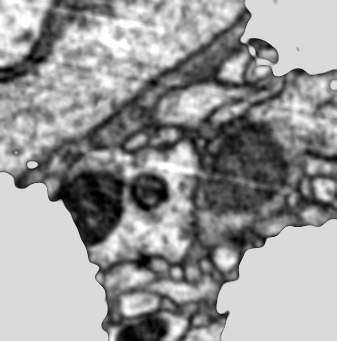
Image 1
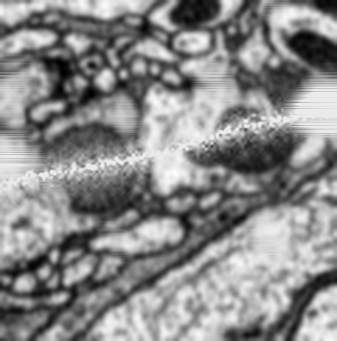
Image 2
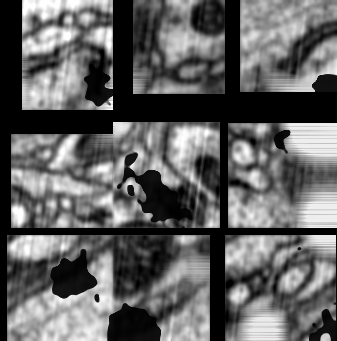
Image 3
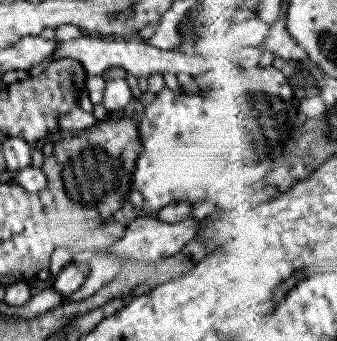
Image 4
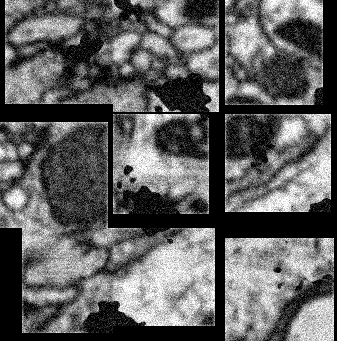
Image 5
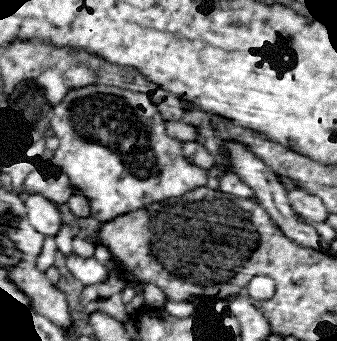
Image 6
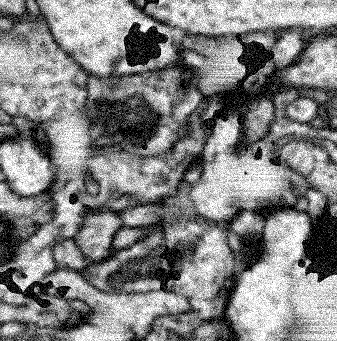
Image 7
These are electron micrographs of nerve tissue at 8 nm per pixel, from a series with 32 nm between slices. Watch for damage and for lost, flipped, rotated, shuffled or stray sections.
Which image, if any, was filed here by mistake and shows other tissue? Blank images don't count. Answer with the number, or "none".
7

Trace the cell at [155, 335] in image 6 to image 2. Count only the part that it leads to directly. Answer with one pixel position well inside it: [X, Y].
[7, 102]

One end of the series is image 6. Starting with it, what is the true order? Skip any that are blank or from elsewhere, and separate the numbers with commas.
6, 5, 2, 1, 3, 4

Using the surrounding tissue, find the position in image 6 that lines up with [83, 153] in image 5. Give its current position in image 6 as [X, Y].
[188, 253]

